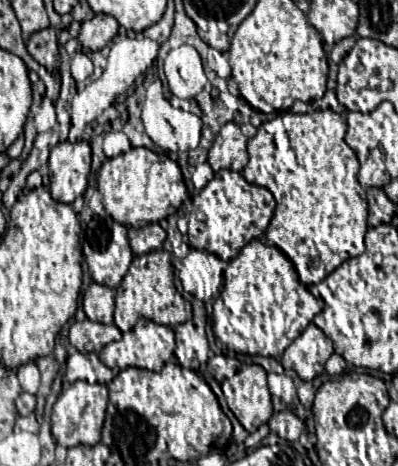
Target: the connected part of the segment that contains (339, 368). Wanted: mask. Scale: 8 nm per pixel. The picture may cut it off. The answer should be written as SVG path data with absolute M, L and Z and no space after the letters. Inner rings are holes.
M332 355L328 361L326 361L326 373L328 375L342 375L346 371L346 361L340 357L340 355Z

